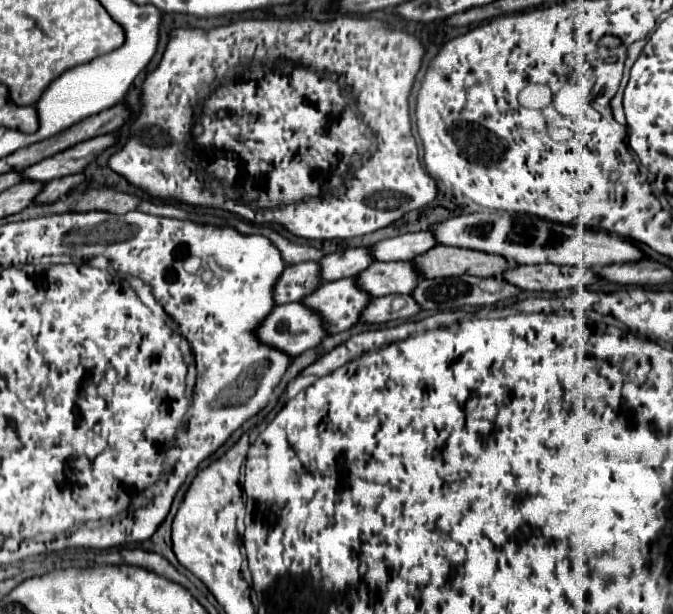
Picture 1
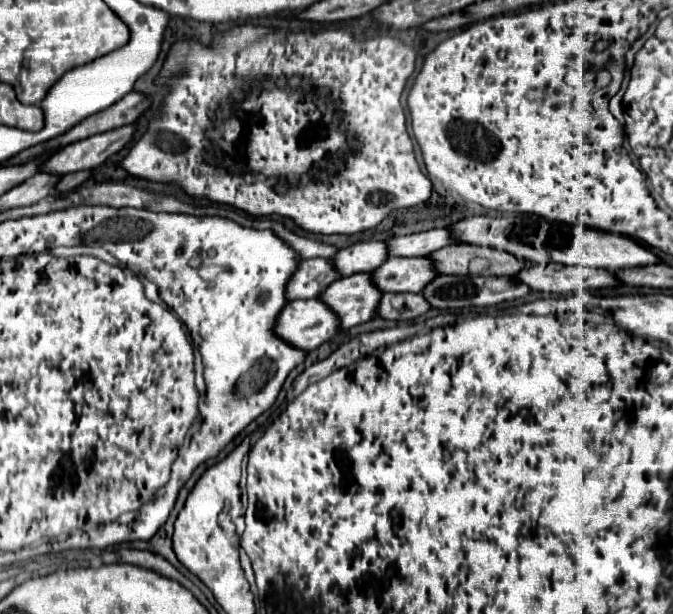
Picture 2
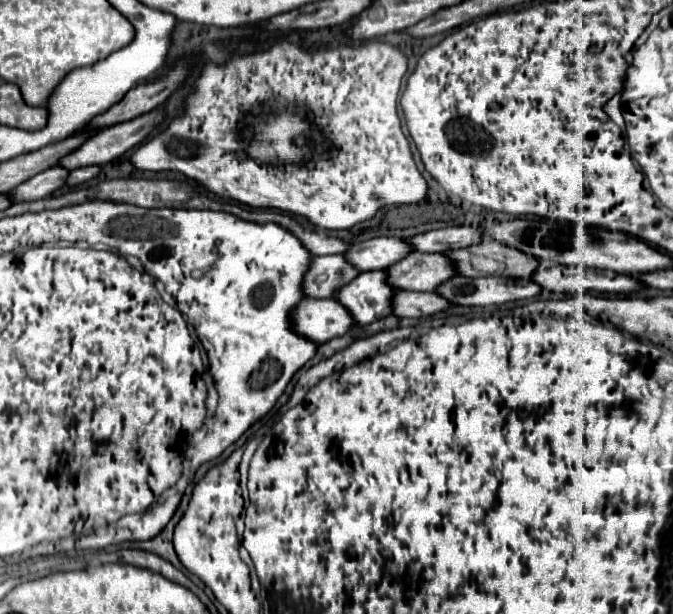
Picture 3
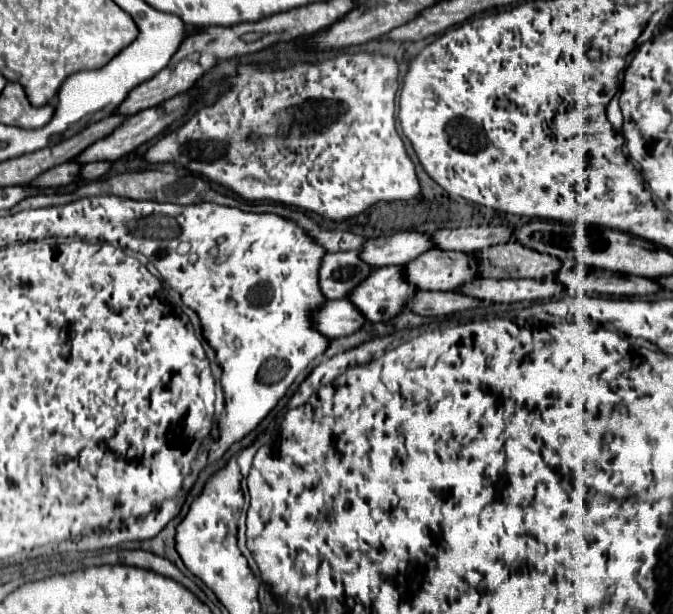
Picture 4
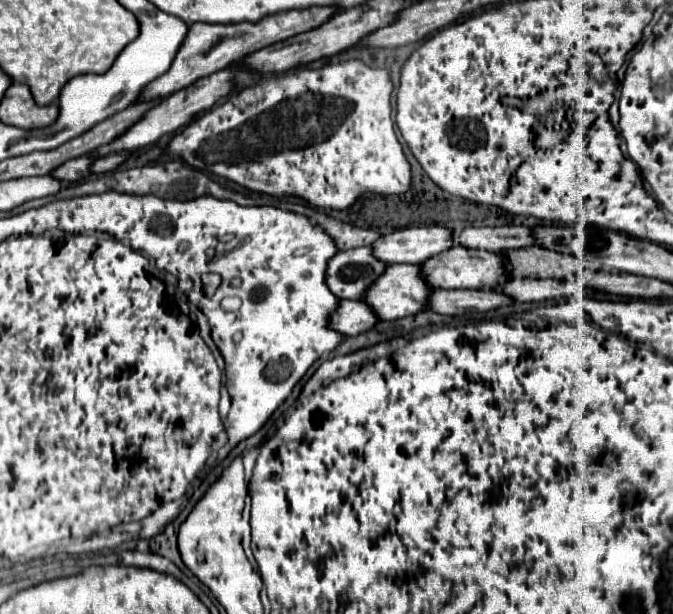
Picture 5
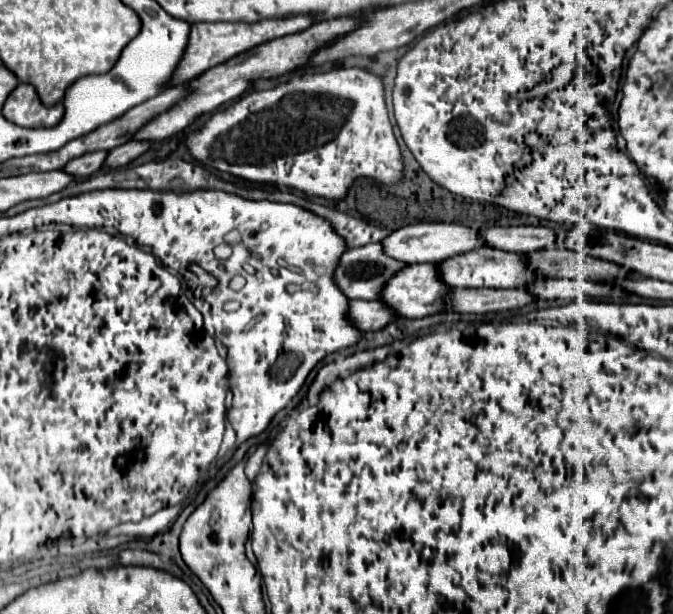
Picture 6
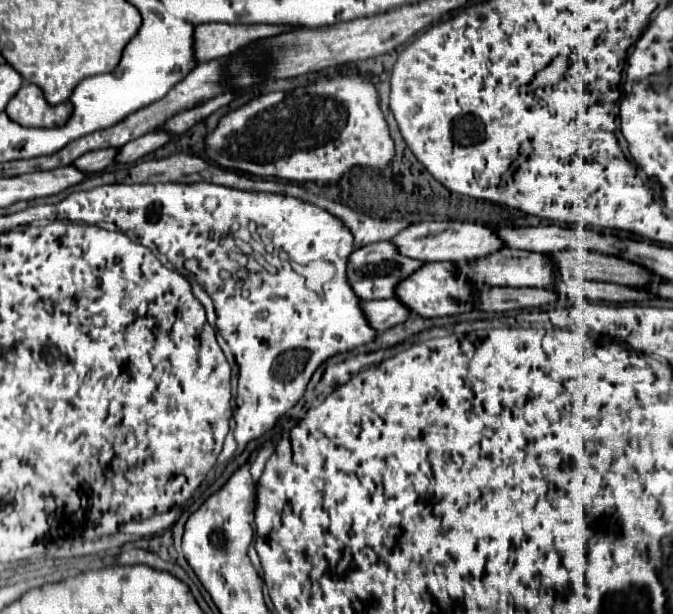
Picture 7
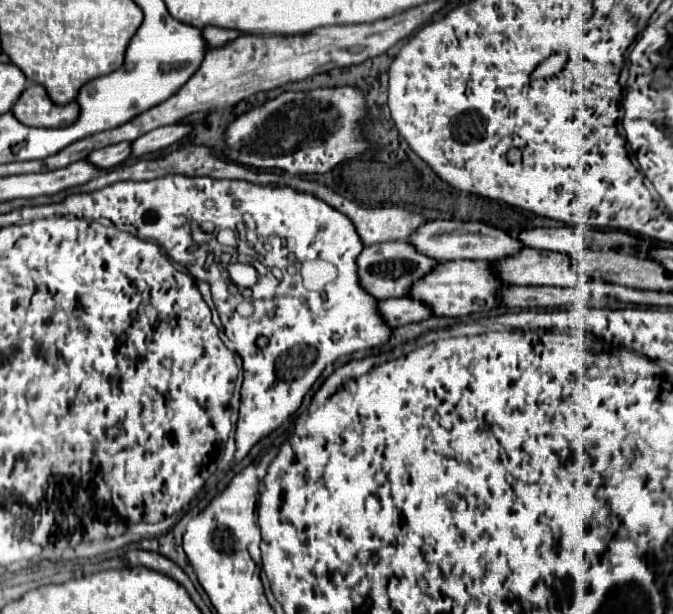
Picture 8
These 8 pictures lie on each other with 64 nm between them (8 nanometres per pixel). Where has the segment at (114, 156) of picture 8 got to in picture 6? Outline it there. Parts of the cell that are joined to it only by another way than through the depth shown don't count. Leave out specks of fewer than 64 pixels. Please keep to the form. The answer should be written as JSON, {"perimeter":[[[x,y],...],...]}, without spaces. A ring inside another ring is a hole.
{"perimeter":[[[90,152],[90,154],[84,154],[82,158],[74,158],[74,162],[68,162],[62,170],[66,170],[66,174],[78,178],[78,180],[84,180],[96,172],[100,172],[100,166],[104,162],[108,152]]]}

